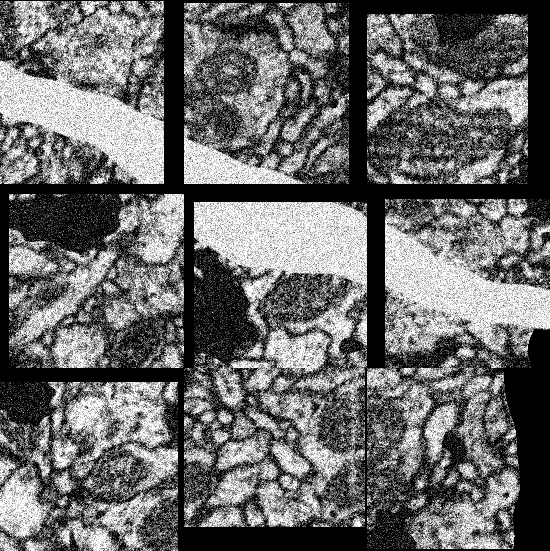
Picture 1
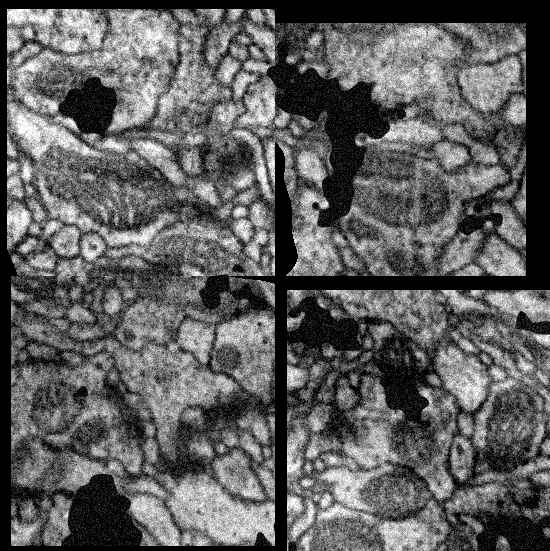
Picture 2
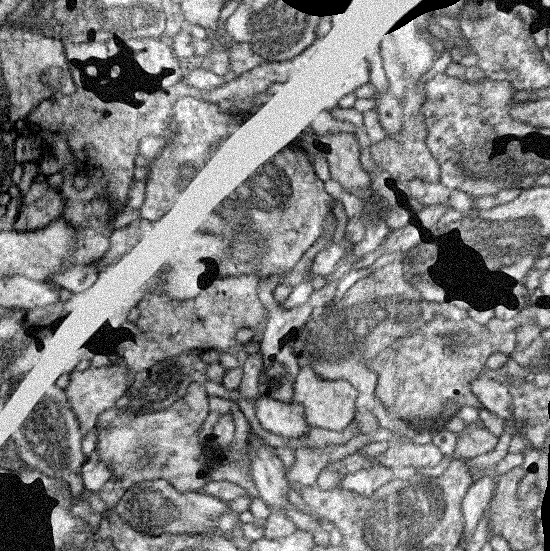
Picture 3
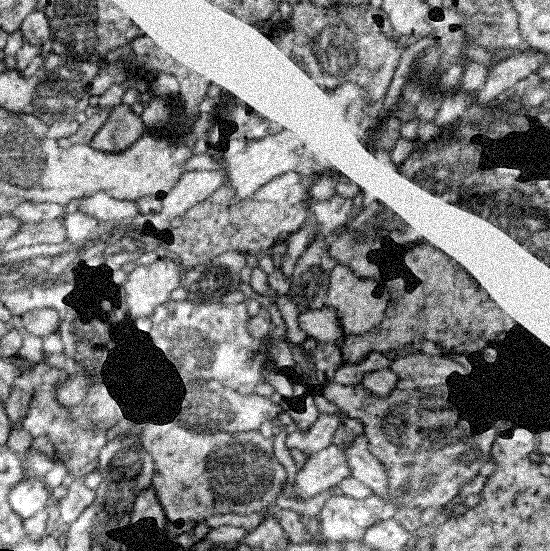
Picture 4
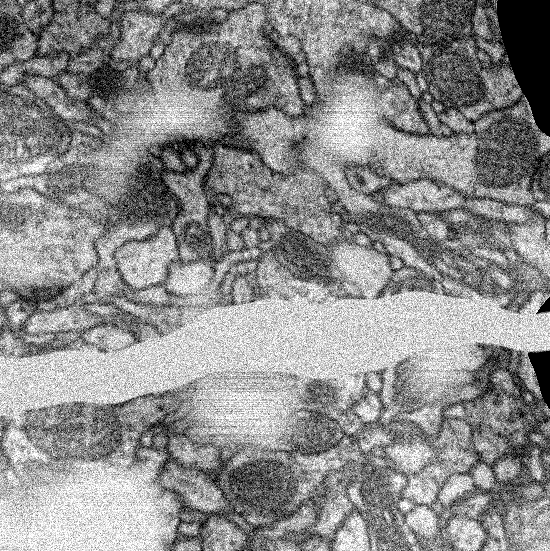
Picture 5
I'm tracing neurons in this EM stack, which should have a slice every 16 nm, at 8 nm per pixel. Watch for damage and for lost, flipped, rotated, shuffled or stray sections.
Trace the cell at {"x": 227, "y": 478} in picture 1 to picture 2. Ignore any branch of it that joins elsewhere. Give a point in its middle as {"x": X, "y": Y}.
{"x": 507, "y": 268}

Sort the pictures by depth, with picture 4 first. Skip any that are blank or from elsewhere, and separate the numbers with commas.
4, 2, 5, 3, 1

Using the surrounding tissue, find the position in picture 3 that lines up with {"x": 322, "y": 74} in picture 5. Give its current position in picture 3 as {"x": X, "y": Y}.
{"x": 119, "y": 177}

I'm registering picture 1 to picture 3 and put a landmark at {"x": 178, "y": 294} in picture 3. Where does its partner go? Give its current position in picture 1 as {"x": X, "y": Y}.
{"x": 153, "y": 259}

